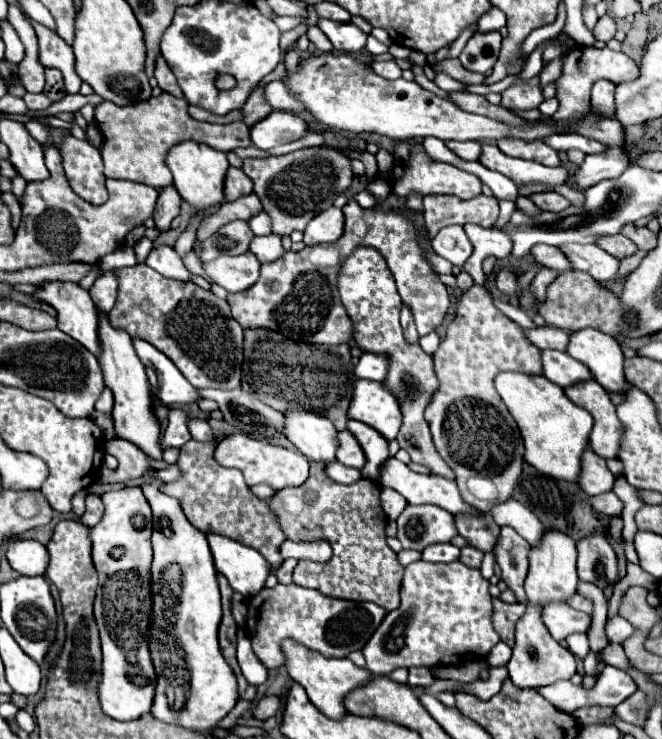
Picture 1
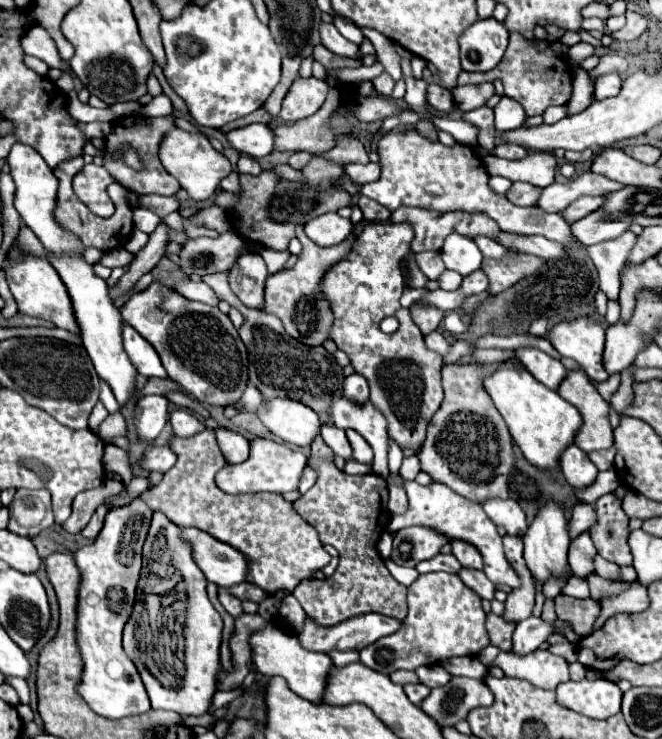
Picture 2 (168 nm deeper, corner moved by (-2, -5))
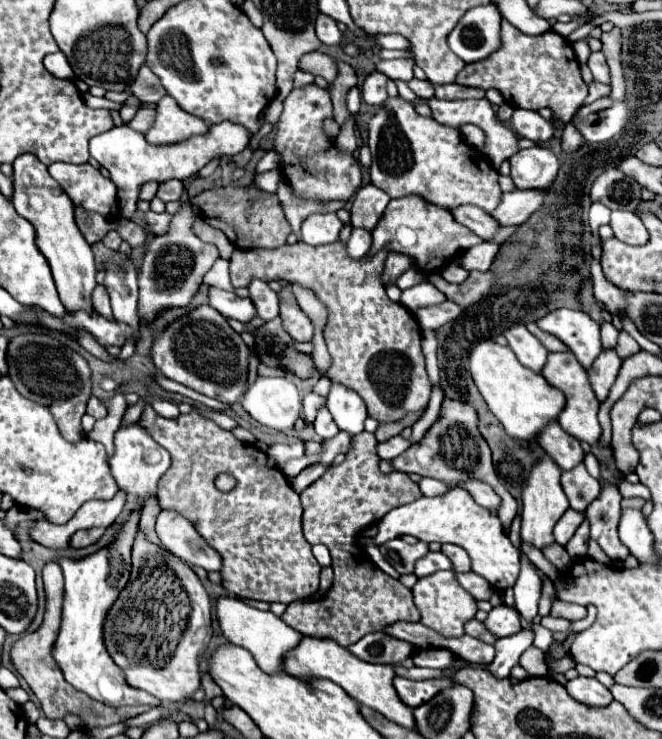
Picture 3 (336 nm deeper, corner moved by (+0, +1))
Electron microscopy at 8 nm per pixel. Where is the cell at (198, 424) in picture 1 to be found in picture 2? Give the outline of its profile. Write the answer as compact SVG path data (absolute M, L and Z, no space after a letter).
M176 409L170 413L170 425L174 429L174 435L178 437L190 437L190 435L198 435L200 431L206 429L206 425L192 415L188 409Z

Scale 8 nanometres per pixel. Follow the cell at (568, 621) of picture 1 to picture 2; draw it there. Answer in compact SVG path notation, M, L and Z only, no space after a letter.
M532 615L530 619L524 619L524 623L518 623L512 639L514 641L512 651L520 655L530 653L538 649L542 643L546 643L550 635L560 633L562 629L572 629L572 625L564 623L562 619L556 619L554 623L550 623L550 621L544 621L542 617Z

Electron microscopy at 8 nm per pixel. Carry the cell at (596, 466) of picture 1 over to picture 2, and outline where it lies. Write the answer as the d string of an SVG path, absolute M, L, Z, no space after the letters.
M570 445L562 459L560 459L560 469L566 477L566 481L574 487L574 489L584 489L590 487L596 477L598 477L598 469L596 465L590 461L588 453L584 453L580 447Z

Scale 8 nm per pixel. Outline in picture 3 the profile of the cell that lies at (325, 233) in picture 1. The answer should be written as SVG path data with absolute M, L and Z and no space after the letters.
M314 213L302 223L302 241L308 245L326 245L338 241L342 221L336 213Z

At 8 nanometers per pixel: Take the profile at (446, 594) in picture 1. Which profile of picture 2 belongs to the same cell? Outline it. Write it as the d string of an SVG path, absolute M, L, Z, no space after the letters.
M426 573L408 587L408 615L400 631L378 639L360 651L360 661L378 673L394 673L398 669L418 669L422 665L438 665L450 657L476 655L490 645L484 627L482 599L462 583L454 573Z

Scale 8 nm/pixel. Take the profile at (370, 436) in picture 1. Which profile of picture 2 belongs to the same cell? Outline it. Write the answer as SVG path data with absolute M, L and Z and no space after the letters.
M346 431L346 435L352 445L352 457L360 463L372 465L372 449L368 447L368 443L364 443L364 439L360 439L360 435L356 435L356 431Z

